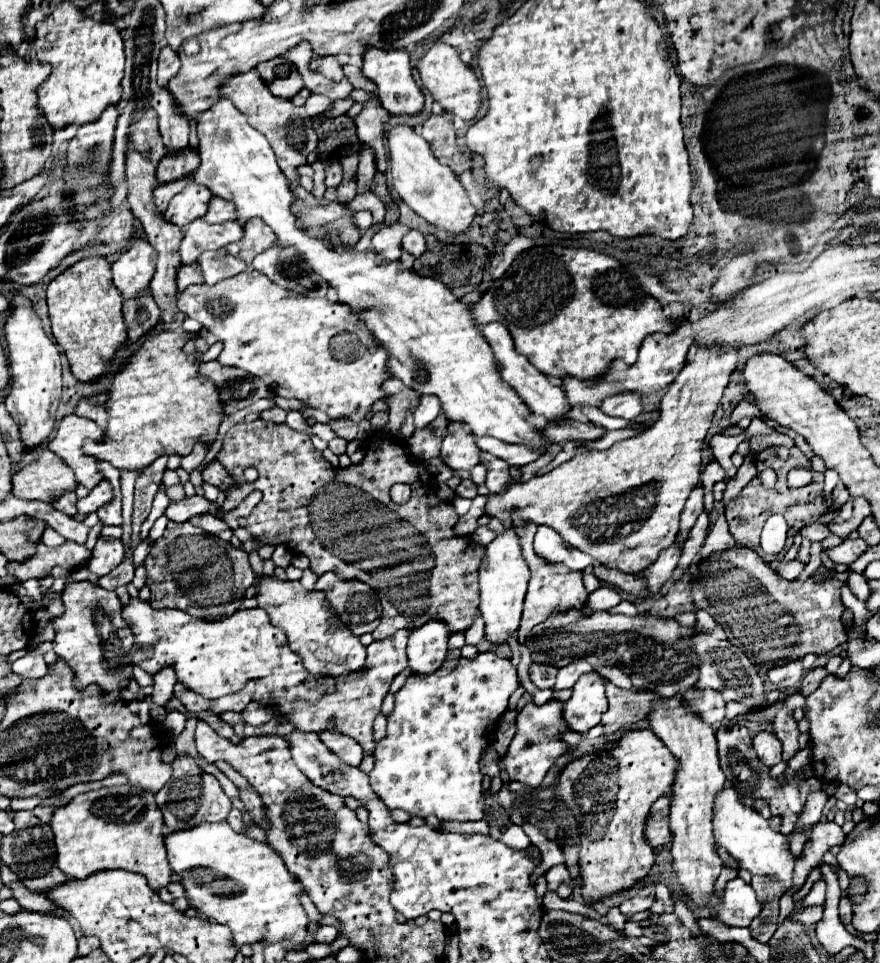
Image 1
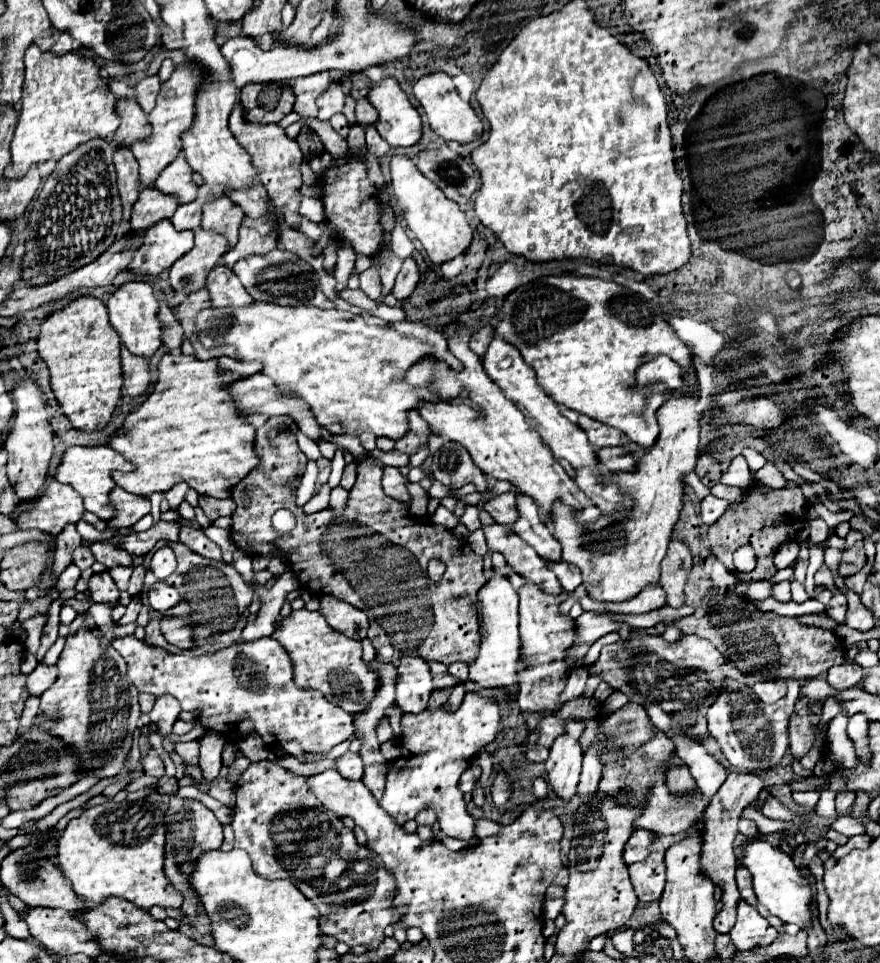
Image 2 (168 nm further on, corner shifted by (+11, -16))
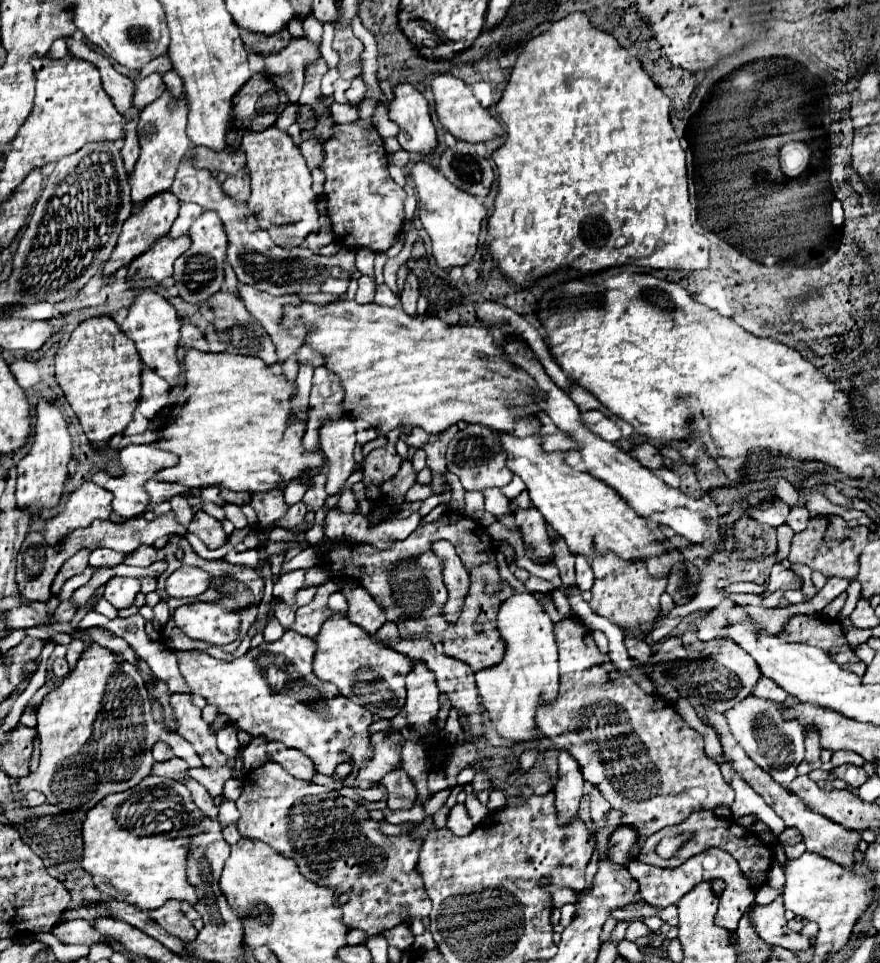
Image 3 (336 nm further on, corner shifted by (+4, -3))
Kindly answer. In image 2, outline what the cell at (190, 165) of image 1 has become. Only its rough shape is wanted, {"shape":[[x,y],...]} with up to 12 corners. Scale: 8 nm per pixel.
{"shape":[[145,188],[131,230],[147,230],[177,210],[177,196]]}

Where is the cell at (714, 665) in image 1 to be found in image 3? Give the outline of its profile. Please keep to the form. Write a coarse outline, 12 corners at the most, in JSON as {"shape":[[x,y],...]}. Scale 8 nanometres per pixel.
{"shape":[[746,697],[726,711],[736,741],[788,785],[804,759],[798,721]]}

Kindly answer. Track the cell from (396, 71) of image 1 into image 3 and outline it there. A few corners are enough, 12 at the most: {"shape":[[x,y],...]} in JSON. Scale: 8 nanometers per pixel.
{"shape":[[412,85],[394,87],[388,117],[404,151],[438,147],[428,103]]}

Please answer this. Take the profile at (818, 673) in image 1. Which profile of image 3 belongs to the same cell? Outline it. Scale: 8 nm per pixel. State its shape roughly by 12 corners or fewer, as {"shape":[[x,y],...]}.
{"shape":[[806,735],[806,759],[798,765],[800,775],[822,767],[818,735]]}

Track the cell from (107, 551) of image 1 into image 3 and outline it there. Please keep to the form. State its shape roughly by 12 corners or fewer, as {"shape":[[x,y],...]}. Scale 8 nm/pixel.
{"shape":[[114,577],[106,583],[106,601],[116,609],[134,605],[140,581]]}

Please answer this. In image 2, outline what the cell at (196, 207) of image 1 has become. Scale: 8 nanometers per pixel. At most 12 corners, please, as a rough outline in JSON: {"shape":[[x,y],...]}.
{"shape":[[161,220],[131,270],[159,274],[193,248],[193,230]]}

